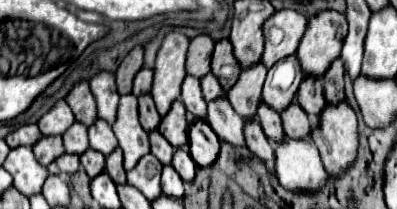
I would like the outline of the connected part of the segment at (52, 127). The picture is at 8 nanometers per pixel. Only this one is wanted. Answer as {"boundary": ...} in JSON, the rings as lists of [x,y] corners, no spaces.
{"boundary":[[[58,100],[40,120],[38,120],[38,128],[42,134],[64,134],[64,130],[68,130],[68,126],[72,126],[74,122],[74,114],[70,110],[70,106],[64,100]]]}

